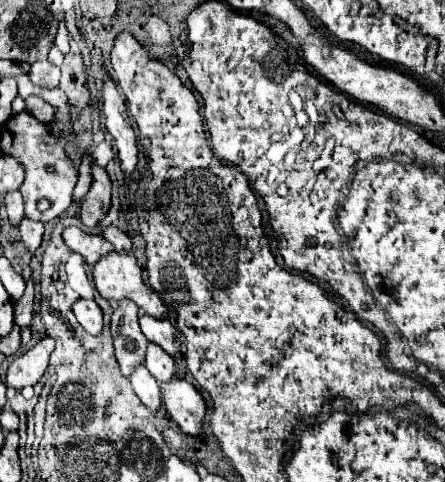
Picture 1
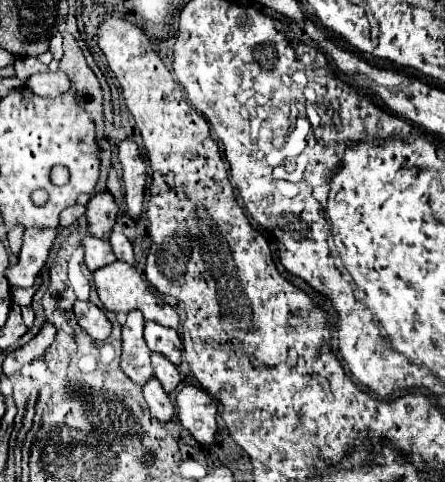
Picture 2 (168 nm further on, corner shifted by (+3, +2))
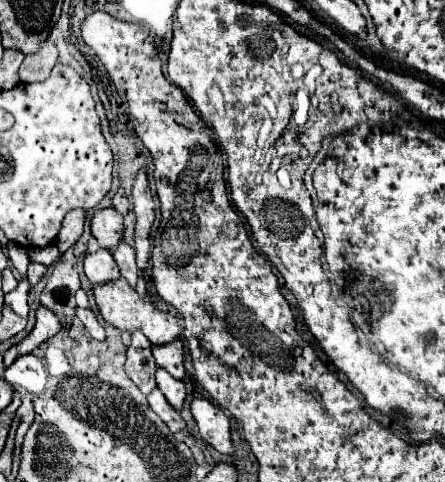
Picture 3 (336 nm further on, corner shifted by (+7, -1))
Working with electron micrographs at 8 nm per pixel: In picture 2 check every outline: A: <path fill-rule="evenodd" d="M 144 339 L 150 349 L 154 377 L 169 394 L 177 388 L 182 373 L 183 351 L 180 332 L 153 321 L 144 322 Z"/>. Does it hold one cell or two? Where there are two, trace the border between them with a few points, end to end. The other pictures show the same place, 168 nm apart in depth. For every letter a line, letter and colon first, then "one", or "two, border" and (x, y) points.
A: two, border (150, 351), (161, 353), (180, 368)

